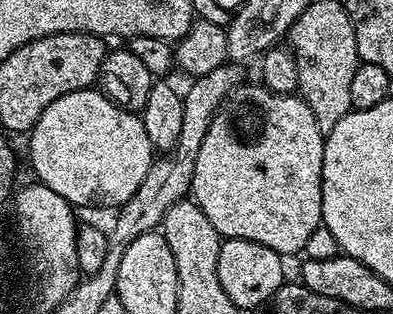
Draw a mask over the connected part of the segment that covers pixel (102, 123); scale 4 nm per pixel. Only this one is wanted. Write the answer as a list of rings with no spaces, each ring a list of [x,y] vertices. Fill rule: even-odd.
[[[95,88],[53,100],[31,127],[27,140],[27,154],[39,177],[36,179],[75,208],[123,206],[141,188],[153,161],[153,147],[142,117],[113,104]]]

